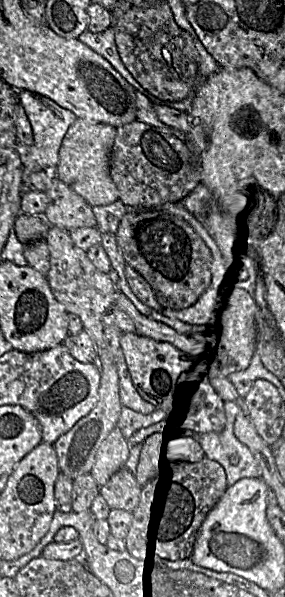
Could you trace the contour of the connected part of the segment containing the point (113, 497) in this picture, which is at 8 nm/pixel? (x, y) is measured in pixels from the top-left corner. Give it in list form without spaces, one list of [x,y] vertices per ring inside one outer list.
[[[122,467],[99,488],[99,494],[105,499],[110,509],[132,512],[138,505],[141,487],[134,474]]]

